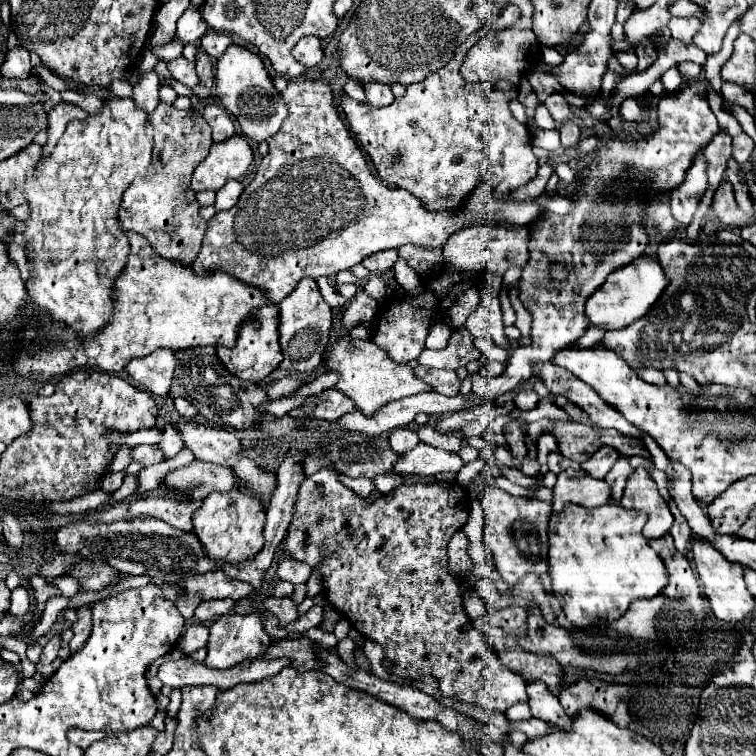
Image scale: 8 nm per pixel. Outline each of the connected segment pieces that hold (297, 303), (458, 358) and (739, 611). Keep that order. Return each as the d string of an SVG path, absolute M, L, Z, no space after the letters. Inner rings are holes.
M304 278L298 282L296 290L286 296L280 304L280 346L284 360L280 368L290 372L312 372L316 366L320 366L322 356L328 348L328 334L332 326L332 310L324 302L318 284L314 278Z
M454 328L452 336L442 350L424 350L418 356L418 364L430 366L430 368L450 368L458 370L460 366L466 366L472 360L478 360L480 352L472 344L472 336L466 328Z
M696 540L692 544L692 556L694 552L698 552L698 576L702 580L702 594L708 598L712 614L720 620L728 620L728 622L740 622L744 616L752 614L754 610L754 596L748 592L746 582L744 582L744 568L740 564L730 564L722 552L718 552L710 542L704 540Z

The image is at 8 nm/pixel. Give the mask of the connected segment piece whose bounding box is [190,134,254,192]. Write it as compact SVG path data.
M234 134L232 138L212 144L210 154L198 164L198 168L192 174L192 190L218 190L226 184L230 178L240 178L248 166L252 164L254 154L248 142Z

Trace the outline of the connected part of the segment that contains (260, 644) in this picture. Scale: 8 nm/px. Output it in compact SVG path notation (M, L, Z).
M226 614L222 618L218 618L212 626L210 626L210 638L208 638L208 656L206 656L206 666L216 668L216 670L224 670L230 666L236 666L248 658L260 658L266 654L270 646L270 636L264 630L264 624L260 620L258 614L246 614L246 616L238 616L238 614Z

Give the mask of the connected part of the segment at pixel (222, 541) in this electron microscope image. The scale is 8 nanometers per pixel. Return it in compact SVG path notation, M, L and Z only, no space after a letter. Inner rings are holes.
M240 490L212 492L194 512L194 534L200 538L206 556L216 562L246 562L254 558L264 546L264 508L258 498L246 496Z

